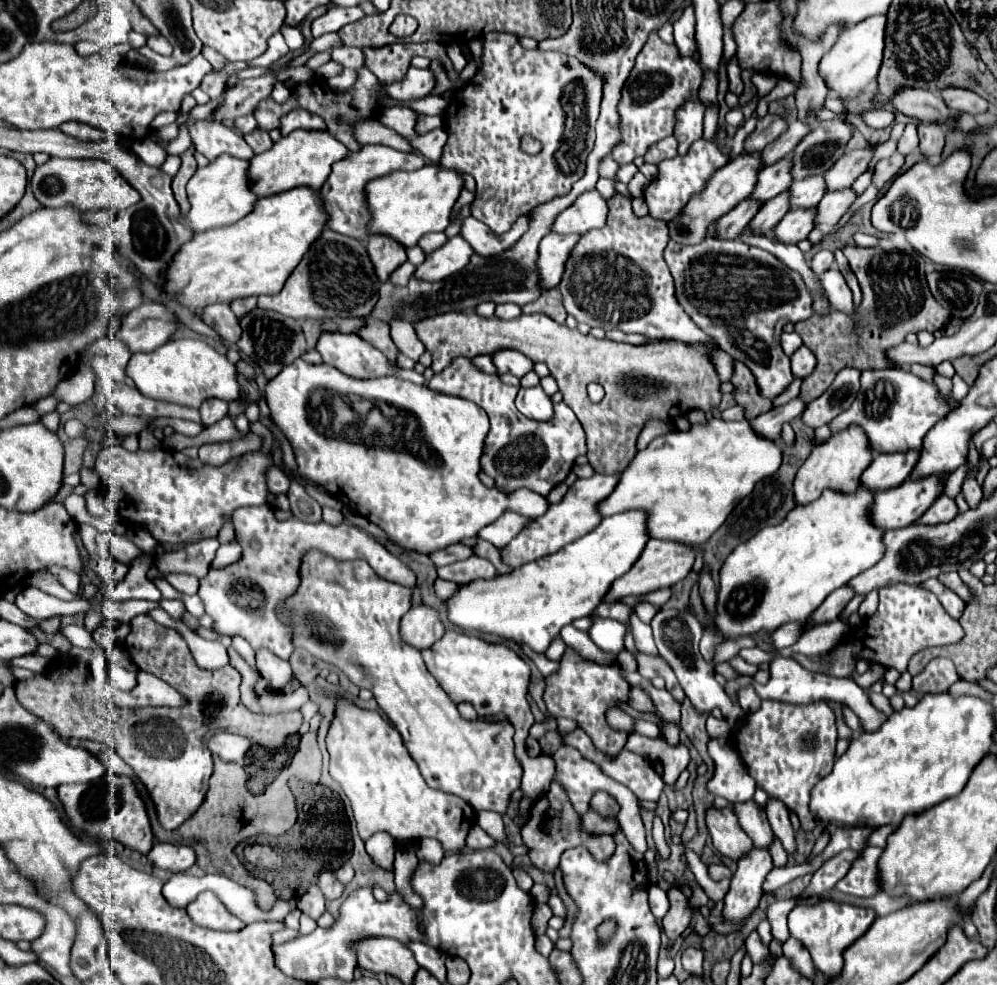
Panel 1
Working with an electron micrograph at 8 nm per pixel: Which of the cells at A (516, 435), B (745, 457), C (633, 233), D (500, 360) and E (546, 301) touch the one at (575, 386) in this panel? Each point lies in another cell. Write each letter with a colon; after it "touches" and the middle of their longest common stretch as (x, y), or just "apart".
A: touches (579, 421)
B: touches (630, 462)
C: touches (682, 341)
D: touches (515, 350)
E: touches (544, 314)

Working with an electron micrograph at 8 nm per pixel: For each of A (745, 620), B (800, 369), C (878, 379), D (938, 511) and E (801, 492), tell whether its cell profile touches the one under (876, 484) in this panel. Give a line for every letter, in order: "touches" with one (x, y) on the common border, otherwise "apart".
A: touches (868, 488)
B: apart
C: touches (897, 451)
D: apart
E: touches (866, 467)

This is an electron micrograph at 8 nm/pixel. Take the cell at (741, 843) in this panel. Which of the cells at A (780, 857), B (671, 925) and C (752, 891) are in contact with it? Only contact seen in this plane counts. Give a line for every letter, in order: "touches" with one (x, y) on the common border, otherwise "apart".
A: apart
B: apart
C: touches (746, 853)

